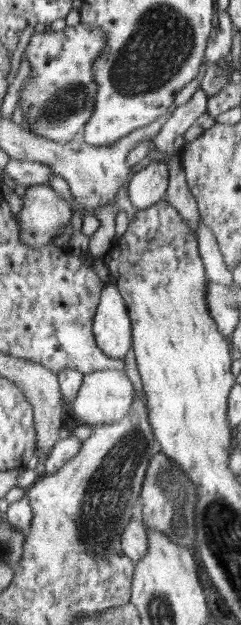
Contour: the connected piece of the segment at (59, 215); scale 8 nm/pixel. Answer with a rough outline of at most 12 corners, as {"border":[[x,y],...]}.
{"border":[[47,184],[27,188],[20,240],[52,244],[72,206]]}

